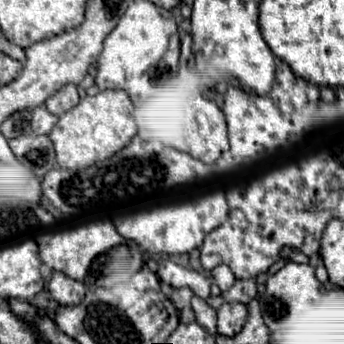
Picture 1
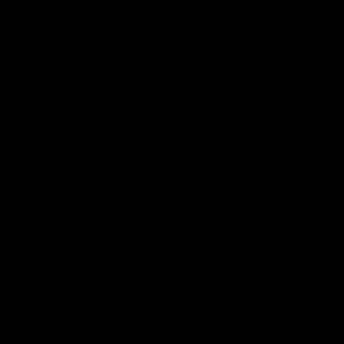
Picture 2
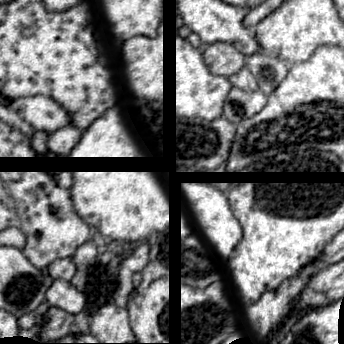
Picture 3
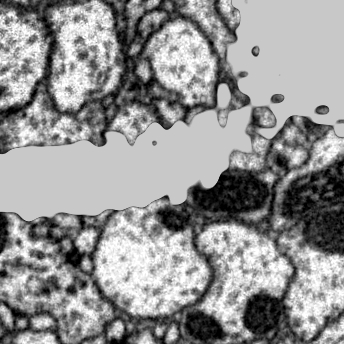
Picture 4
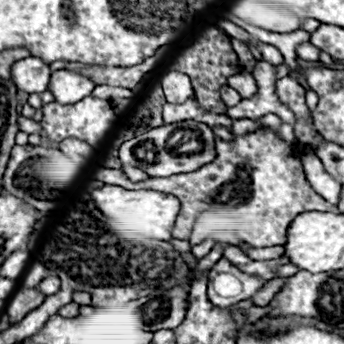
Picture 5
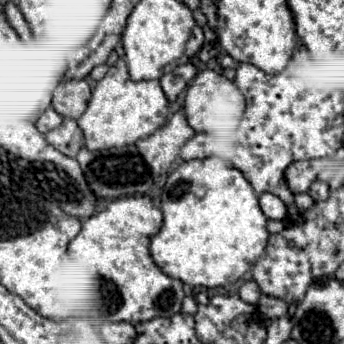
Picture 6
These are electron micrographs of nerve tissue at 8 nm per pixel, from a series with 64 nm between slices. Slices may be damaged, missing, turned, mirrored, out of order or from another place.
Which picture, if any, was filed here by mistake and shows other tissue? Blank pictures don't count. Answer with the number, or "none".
5

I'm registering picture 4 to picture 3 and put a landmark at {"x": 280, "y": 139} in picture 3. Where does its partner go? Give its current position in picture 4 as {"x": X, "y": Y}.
{"x": 329, "y": 192}

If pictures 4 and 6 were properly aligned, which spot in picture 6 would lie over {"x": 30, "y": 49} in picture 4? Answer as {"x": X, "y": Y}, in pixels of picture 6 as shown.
{"x": 305, "y": 9}

